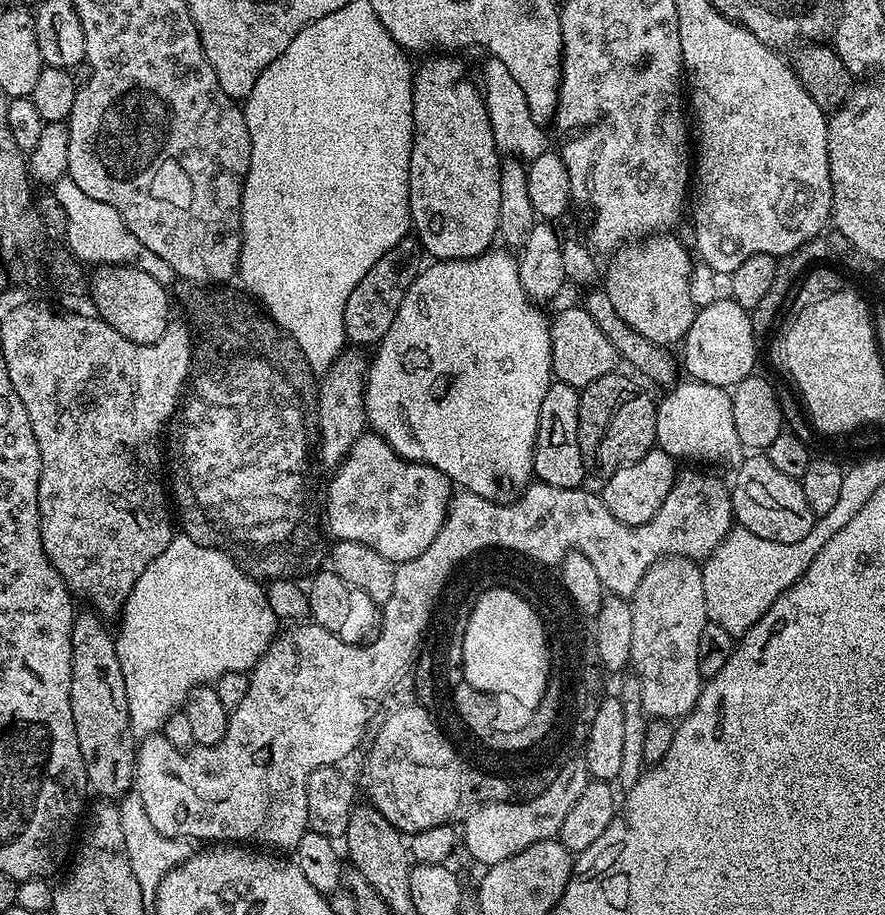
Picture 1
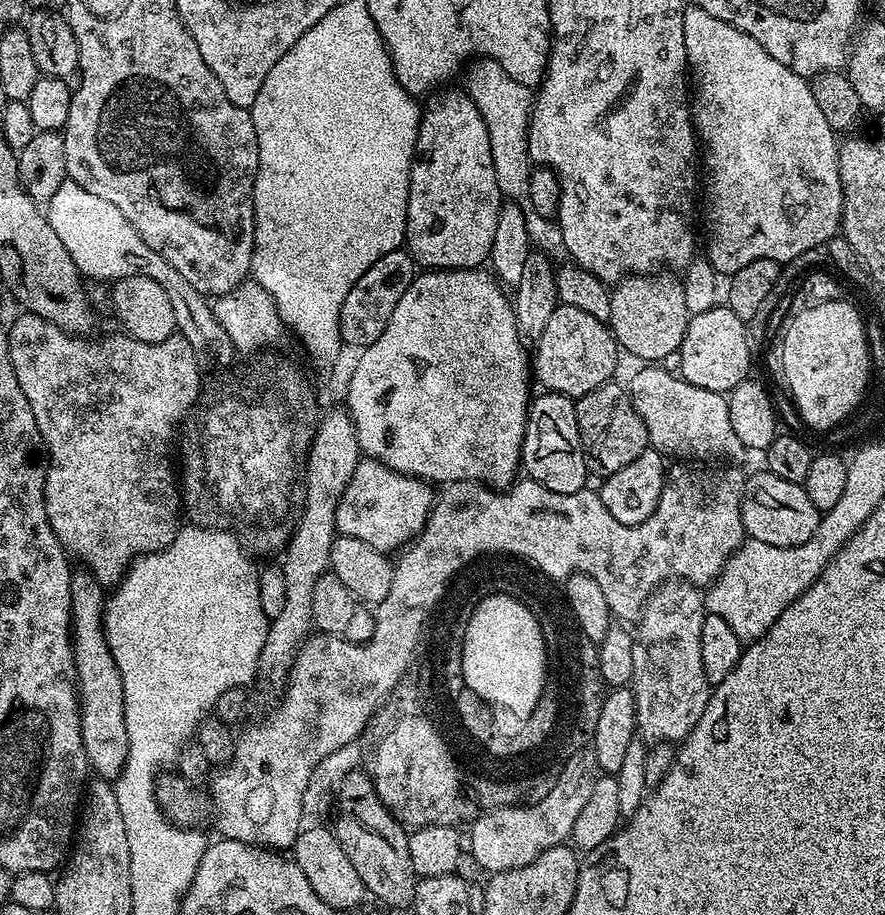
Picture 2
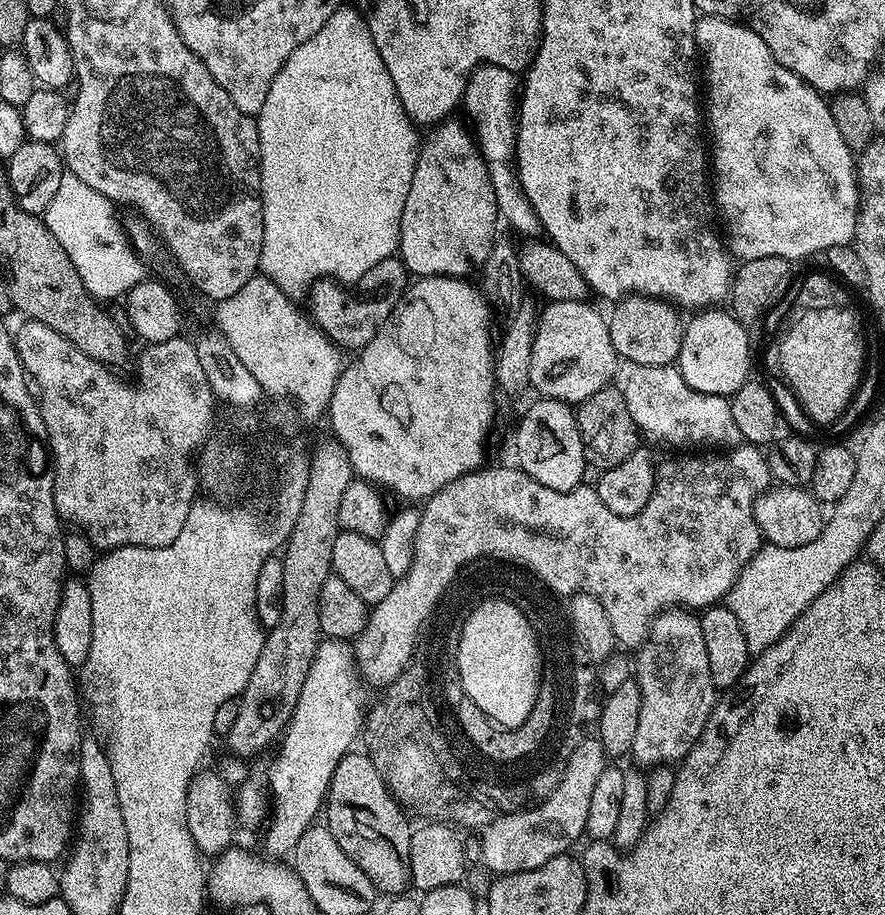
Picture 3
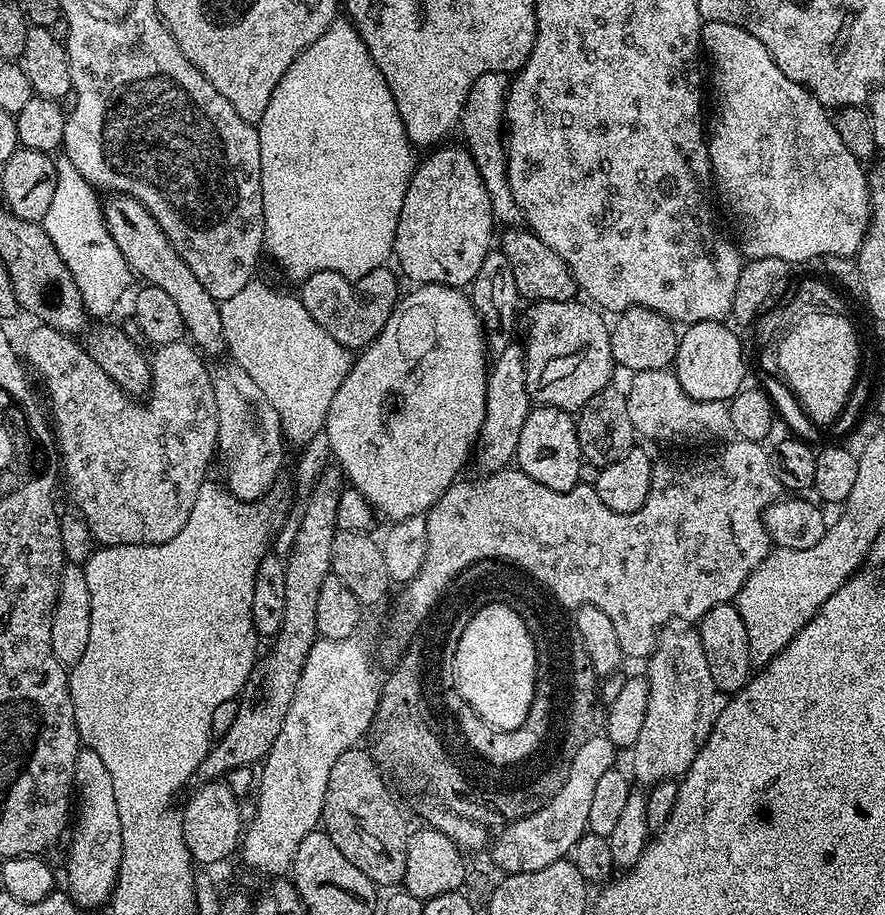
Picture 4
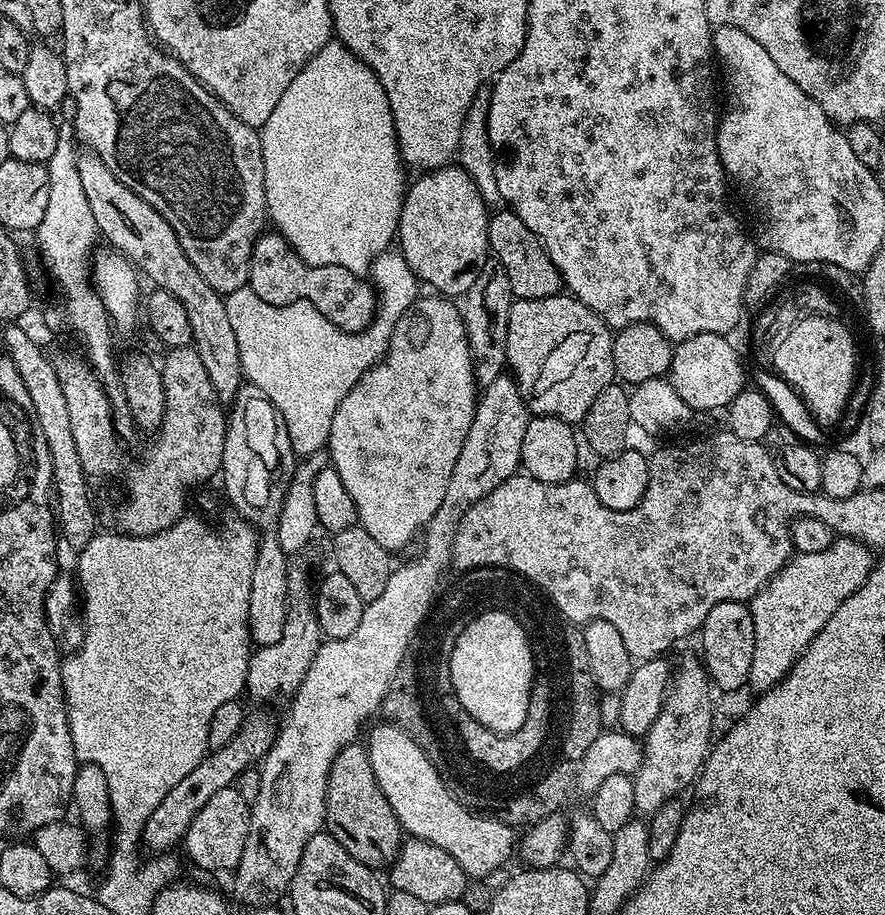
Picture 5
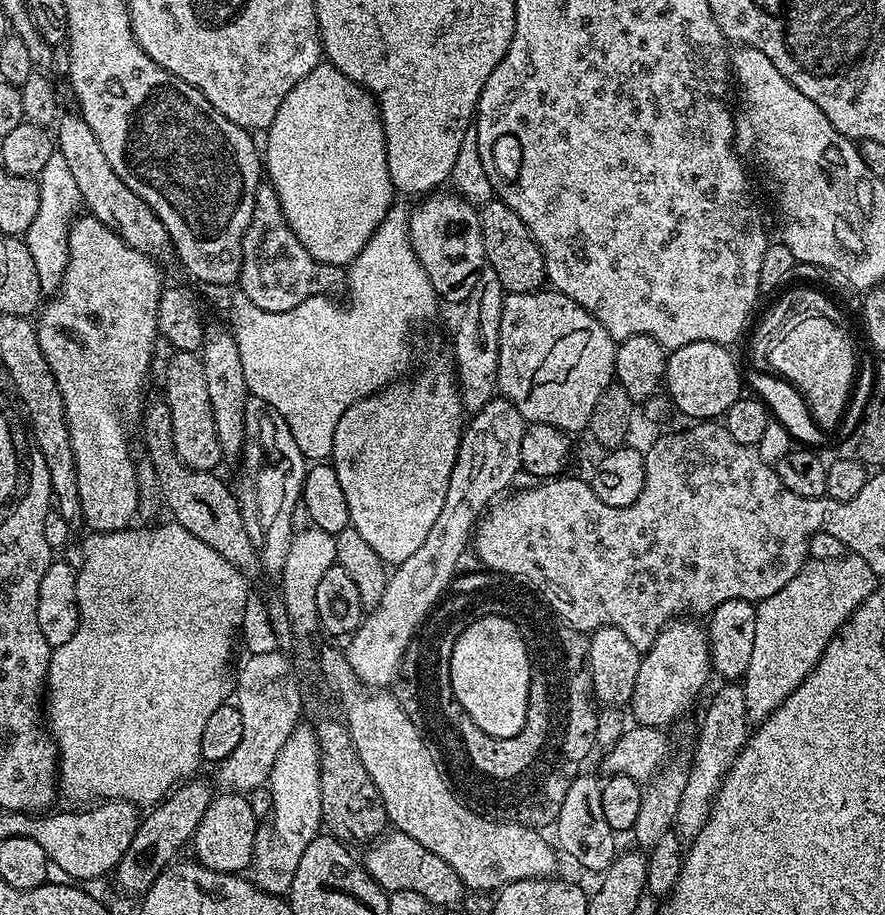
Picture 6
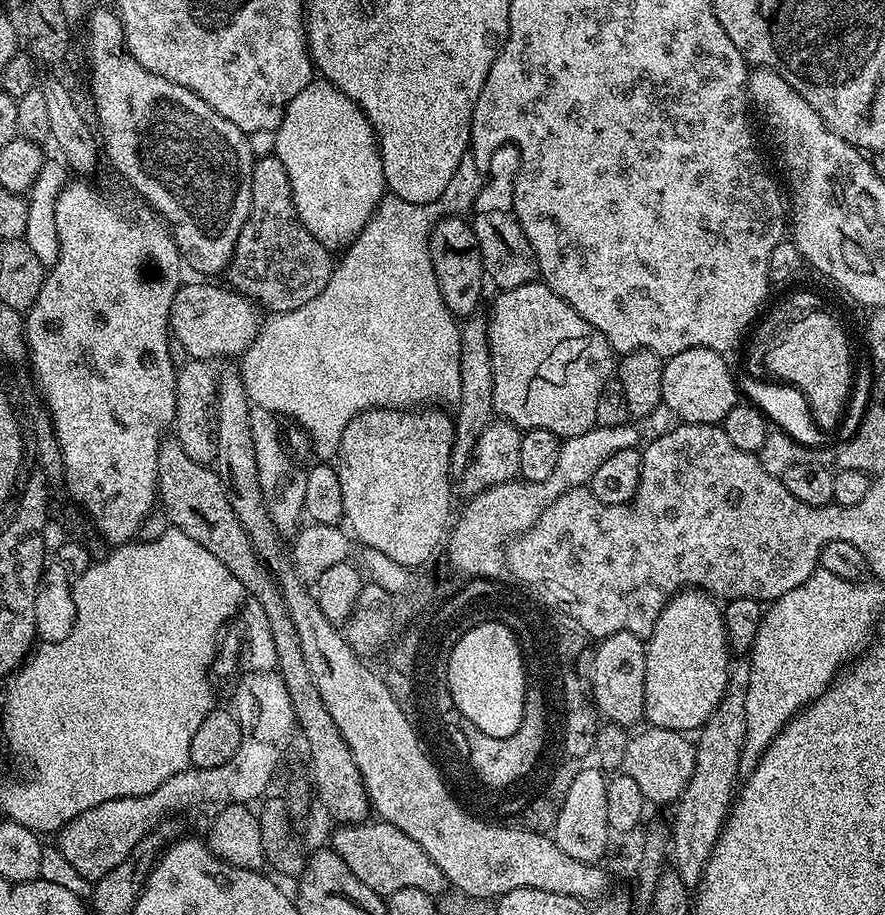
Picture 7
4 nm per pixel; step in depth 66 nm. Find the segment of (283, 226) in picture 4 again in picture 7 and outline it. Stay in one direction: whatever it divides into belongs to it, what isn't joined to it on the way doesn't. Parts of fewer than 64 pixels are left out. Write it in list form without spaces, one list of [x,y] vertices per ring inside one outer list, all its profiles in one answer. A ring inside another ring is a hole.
[[[313,82],[307,84],[288,103],[274,139],[274,154],[282,162],[284,173],[288,176],[298,218],[304,223],[306,230],[310,230],[312,237],[329,252],[336,254],[347,249],[349,244],[356,241],[386,194],[384,163],[372,123],[349,96],[342,94],[342,90],[327,82]]]

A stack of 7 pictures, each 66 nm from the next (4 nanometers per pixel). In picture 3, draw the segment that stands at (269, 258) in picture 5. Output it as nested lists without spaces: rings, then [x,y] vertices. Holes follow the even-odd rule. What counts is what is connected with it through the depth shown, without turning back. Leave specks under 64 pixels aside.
[[[396,256],[386,258],[378,262],[378,266],[373,266],[371,270],[366,270],[362,278],[356,281],[354,291],[345,291],[339,283],[320,282],[311,289],[312,312],[311,319],[317,328],[328,337],[337,349],[352,348],[359,350],[365,348],[378,334],[378,330],[390,318],[394,306],[402,298],[402,294],[408,289],[410,283],[410,273],[408,267]],[[344,292],[348,292],[344,296]]]

